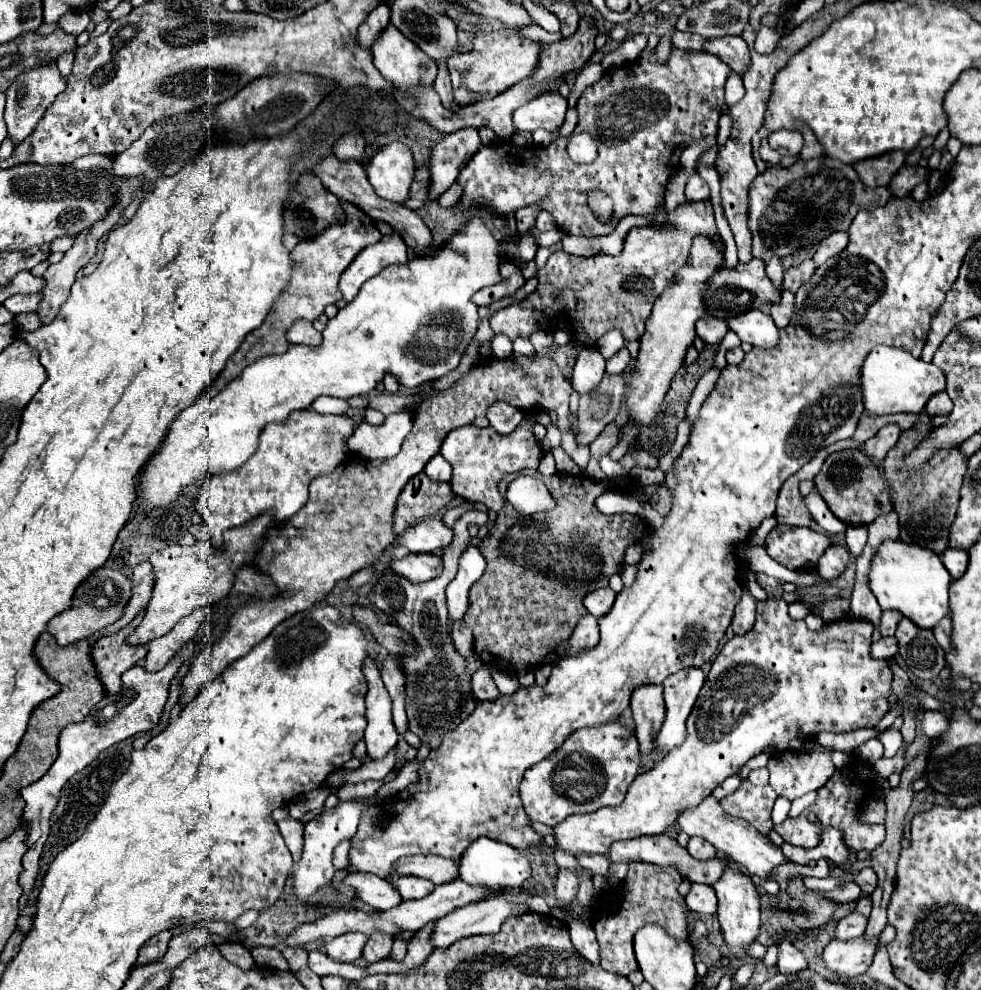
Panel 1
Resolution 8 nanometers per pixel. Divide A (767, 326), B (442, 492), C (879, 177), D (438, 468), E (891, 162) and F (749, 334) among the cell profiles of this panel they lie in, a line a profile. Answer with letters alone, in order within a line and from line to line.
A F
B
C E
D

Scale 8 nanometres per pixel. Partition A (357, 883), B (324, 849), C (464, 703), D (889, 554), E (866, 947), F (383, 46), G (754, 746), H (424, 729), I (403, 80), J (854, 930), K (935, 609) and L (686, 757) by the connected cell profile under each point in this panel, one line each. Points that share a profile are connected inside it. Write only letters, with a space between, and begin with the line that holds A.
A
B
C H
D K
E
F I
G L
J

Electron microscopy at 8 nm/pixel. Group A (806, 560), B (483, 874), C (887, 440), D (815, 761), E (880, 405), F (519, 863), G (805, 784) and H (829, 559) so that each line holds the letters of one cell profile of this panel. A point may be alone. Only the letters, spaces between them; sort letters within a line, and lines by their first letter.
A
B F
C
D G
E
H

